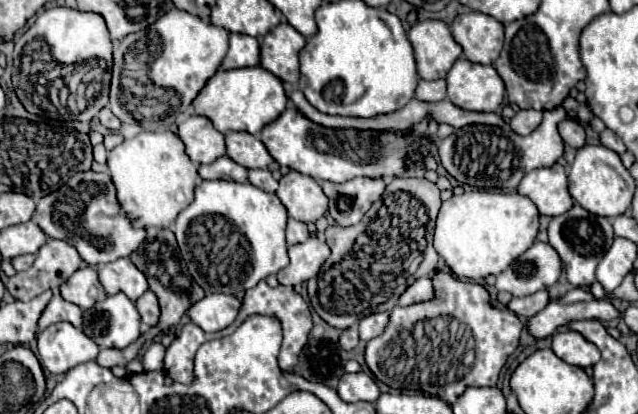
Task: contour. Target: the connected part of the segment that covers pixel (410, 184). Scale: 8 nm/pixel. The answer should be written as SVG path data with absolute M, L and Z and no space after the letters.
M395 177L387 183L381 201L379 203L375 201L373 207L365 213L365 217L357 225L353 227L329 225L325 237L327 237L327 245L331 247L331 255L323 263L319 275L307 281L309 299L317 315L337 329L349 329L357 325L359 319L371 313L391 311L409 285L413 285L423 275L435 273L439 257L433 249L433 227L435 227L435 217L439 207L441 207L441 199L435 183L427 179Z

